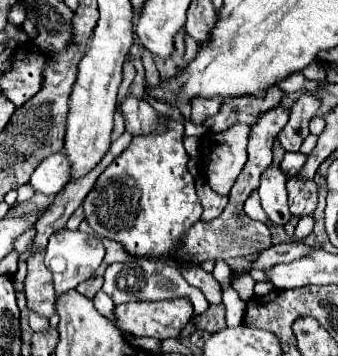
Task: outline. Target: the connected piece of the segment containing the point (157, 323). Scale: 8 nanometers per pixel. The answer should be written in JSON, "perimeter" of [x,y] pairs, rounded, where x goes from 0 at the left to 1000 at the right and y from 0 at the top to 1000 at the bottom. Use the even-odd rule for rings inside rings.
{"perimeter":[[[559,840],[405,846],[340,862],[340,913],[399,947],[530,947],[571,885]]]}

